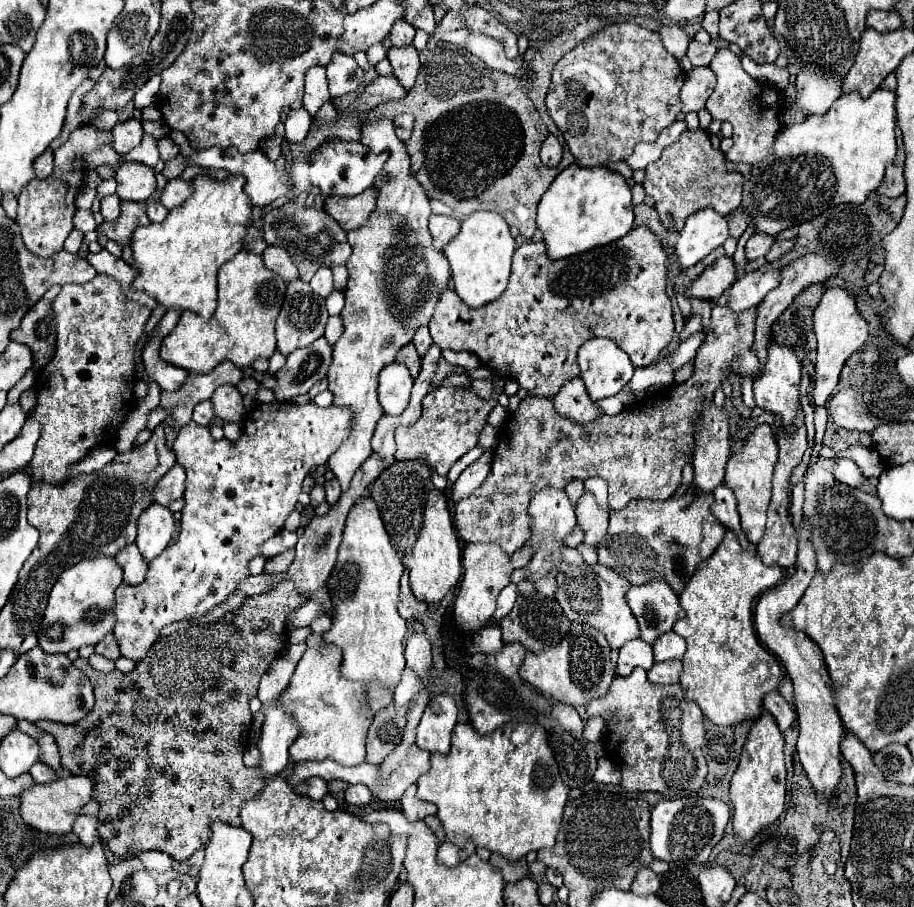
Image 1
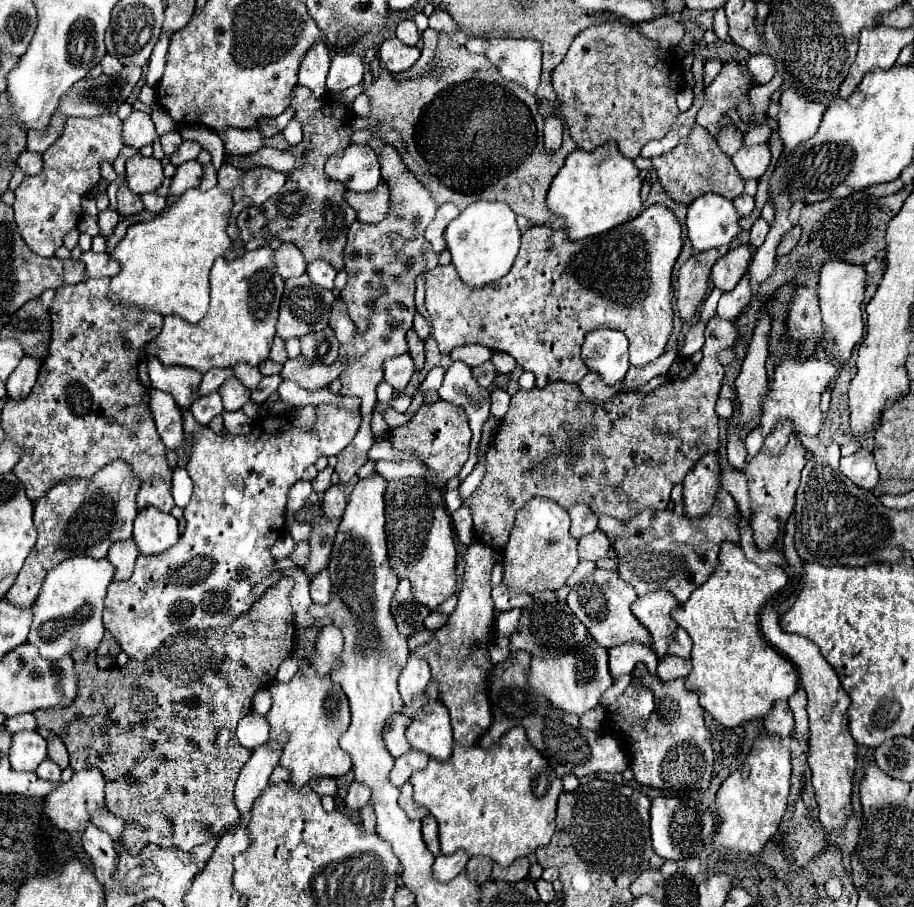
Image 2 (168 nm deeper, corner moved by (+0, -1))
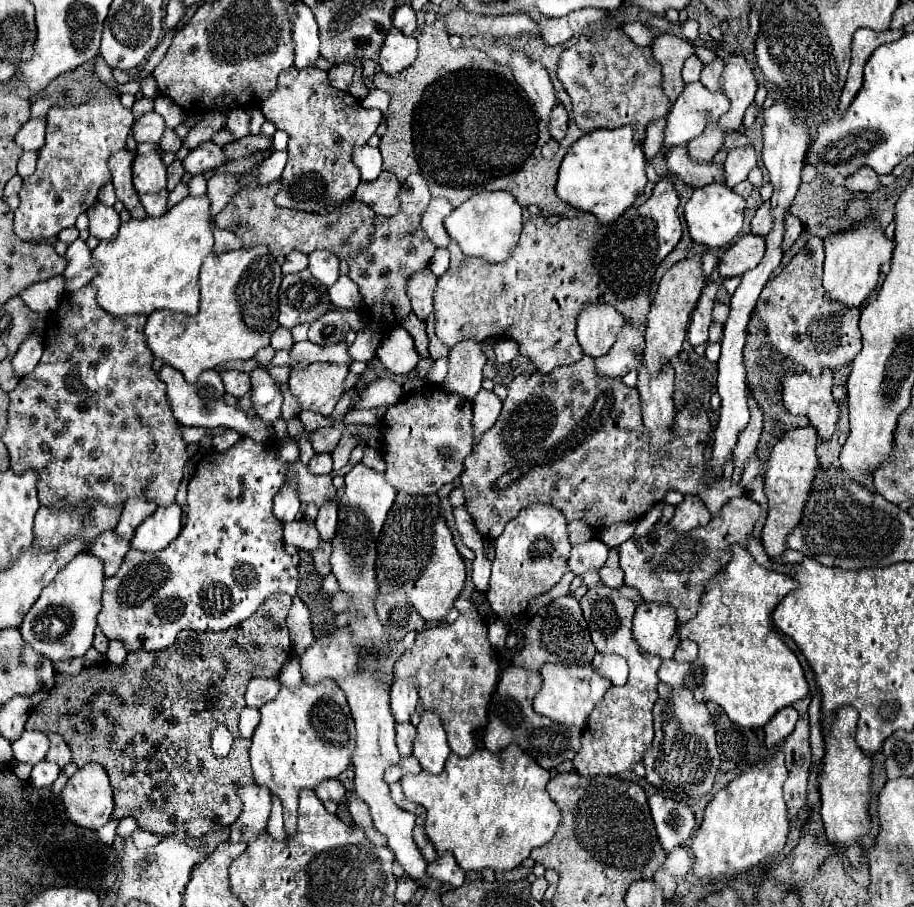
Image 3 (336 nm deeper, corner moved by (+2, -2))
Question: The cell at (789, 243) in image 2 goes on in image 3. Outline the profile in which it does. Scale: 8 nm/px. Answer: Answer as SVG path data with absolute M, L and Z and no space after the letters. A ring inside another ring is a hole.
M785 214L785 238L783 238L781 248L783 248L783 250L789 250L789 248L793 246L793 242L799 238L801 232L803 232L801 222L799 222L795 216Z

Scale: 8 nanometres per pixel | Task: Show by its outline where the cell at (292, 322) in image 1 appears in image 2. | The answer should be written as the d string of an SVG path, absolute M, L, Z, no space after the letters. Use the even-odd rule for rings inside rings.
M309 275L301 277L291 277L285 281L285 291L281 297L281 309L279 309L279 323L277 323L277 335L281 339L291 339L291 337L303 337L309 331L321 331L327 327L329 317L331 317L331 305L335 297L329 289L317 287Z

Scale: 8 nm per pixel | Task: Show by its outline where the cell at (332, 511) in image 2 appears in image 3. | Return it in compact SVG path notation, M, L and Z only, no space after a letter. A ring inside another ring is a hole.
M325 504L323 508L319 508L319 516L315 518L315 526L317 526L319 536L323 540L331 540L335 536L337 512L339 512L339 506L337 504Z

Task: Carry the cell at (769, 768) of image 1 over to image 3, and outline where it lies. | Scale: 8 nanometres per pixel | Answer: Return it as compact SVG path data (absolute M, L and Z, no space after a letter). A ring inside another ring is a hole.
M777 750L773 758L751 766L713 796L691 844L695 854L693 870L697 876L731 876L783 850L789 832L787 806L783 800L785 778L787 768L783 752Z

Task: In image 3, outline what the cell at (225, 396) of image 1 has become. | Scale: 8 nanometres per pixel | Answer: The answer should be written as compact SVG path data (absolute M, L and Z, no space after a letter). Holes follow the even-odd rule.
M225 370L225 372L221 372L221 380L223 380L223 386L225 386L225 392L231 394L231 396L235 396L237 400L243 398L251 390L249 374L247 372Z

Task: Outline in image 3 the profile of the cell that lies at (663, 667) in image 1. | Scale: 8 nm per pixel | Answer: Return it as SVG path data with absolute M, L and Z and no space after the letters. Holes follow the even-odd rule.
M663 660L661 668L659 668L659 680L665 682L671 688L681 688L683 686L683 678L689 672L689 662L679 662L679 660Z

